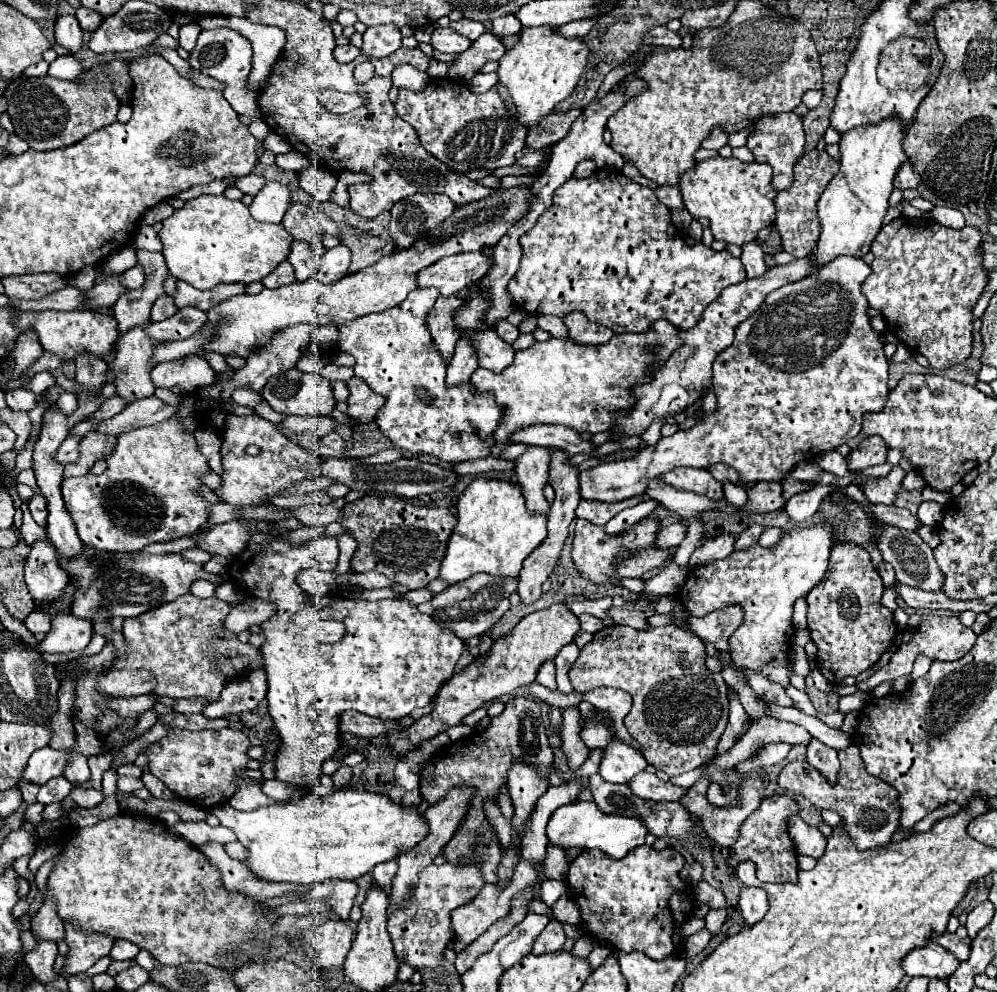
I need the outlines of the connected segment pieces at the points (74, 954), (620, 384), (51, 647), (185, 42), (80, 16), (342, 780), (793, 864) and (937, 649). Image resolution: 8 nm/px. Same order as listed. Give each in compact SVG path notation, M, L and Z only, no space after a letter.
M64 922L64 927L69 954L65 956L61 974L81 974L113 948L113 938L105 934L85 934L83 930L77 930L73 922Z
M657 320L641 334L615 334L607 344L581 346L569 338L549 338L535 342L527 350L519 350L511 366L495 374L477 368L471 382L479 392L491 392L497 404L503 406L503 420L495 432L497 444L491 456L499 456L509 446L509 434L531 424L561 424L575 428L581 434L597 434L613 426L613 414L635 406L633 388L649 382L653 370L681 346L679 330L671 322Z
M57 614L51 618L51 630L43 642L31 646L23 642L21 646L37 652L73 652L83 650L93 636L93 626L89 620L77 618L73 614Z
M185 24L185 26L181 26L181 30L179 30L179 46L185 48L187 52L191 52L195 48L199 32L201 32L199 24Z
M79 8L77 10L77 20L79 20L79 24L81 24L81 28L85 30L85 32L93 32L93 30L97 30L97 26L103 22L103 16L101 14L97 14L97 12L93 12L93 10L89 10L89 8Z
M341 766L335 774L333 774L333 784L335 784L335 790L339 788L347 788L351 784L351 778L353 778L353 770L349 766Z
M773 794L765 798L759 808L745 820L739 828L737 842L729 848L729 866L731 870L737 870L737 866L745 860L751 860L755 864L755 874L761 882L797 882L797 854L795 846L789 838L787 824L789 818L799 812L797 802L787 794Z
M913 614L913 616L909 616L909 624L907 624L907 628L903 632L901 648L897 648L897 652L891 656L887 666L879 668L873 676L859 682L857 690L871 692L873 688L883 684L883 682L891 682L891 680L895 680L899 676L911 674L913 662L915 662L915 658L919 654L925 654L931 660L959 660L973 648L975 638L977 638L977 634L971 628L963 626L957 616L921 616L921 614Z

